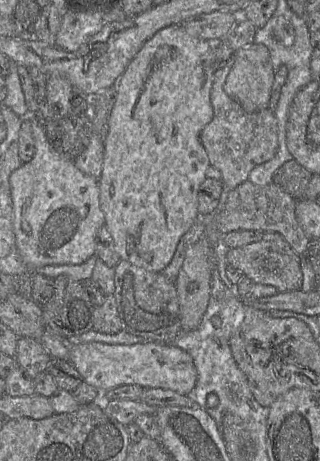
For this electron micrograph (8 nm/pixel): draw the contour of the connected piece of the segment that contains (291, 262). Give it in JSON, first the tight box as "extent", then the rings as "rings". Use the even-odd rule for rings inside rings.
{"extent":[226,232,303,293],"rings":[[[264,232],[257,242],[229,249],[226,253],[226,259],[229,265],[239,270],[254,283],[271,285],[280,293],[300,290],[303,284],[301,257],[277,232]]]}

